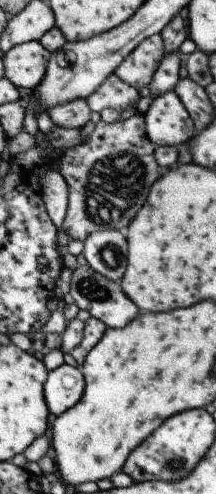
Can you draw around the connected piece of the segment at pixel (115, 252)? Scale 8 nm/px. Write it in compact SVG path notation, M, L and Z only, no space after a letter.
M100 230L86 236L82 254L95 272L117 283L126 267L126 240L117 230Z

